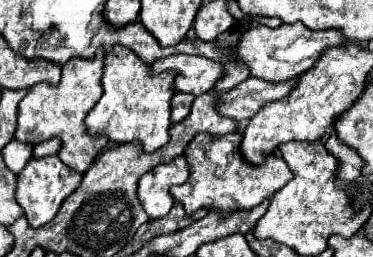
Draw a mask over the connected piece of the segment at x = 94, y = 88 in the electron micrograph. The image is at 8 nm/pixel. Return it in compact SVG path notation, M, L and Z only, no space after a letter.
M100 48L92 60L70 58L62 66L62 78L58 84L42 82L32 86L18 108L16 140L38 144L48 138L60 138L62 140L62 148L58 152L60 160L72 170L84 174L90 168L94 156L108 144L106 136L88 134L88 128L84 124L86 114L102 96L102 68L104 68L104 48Z

